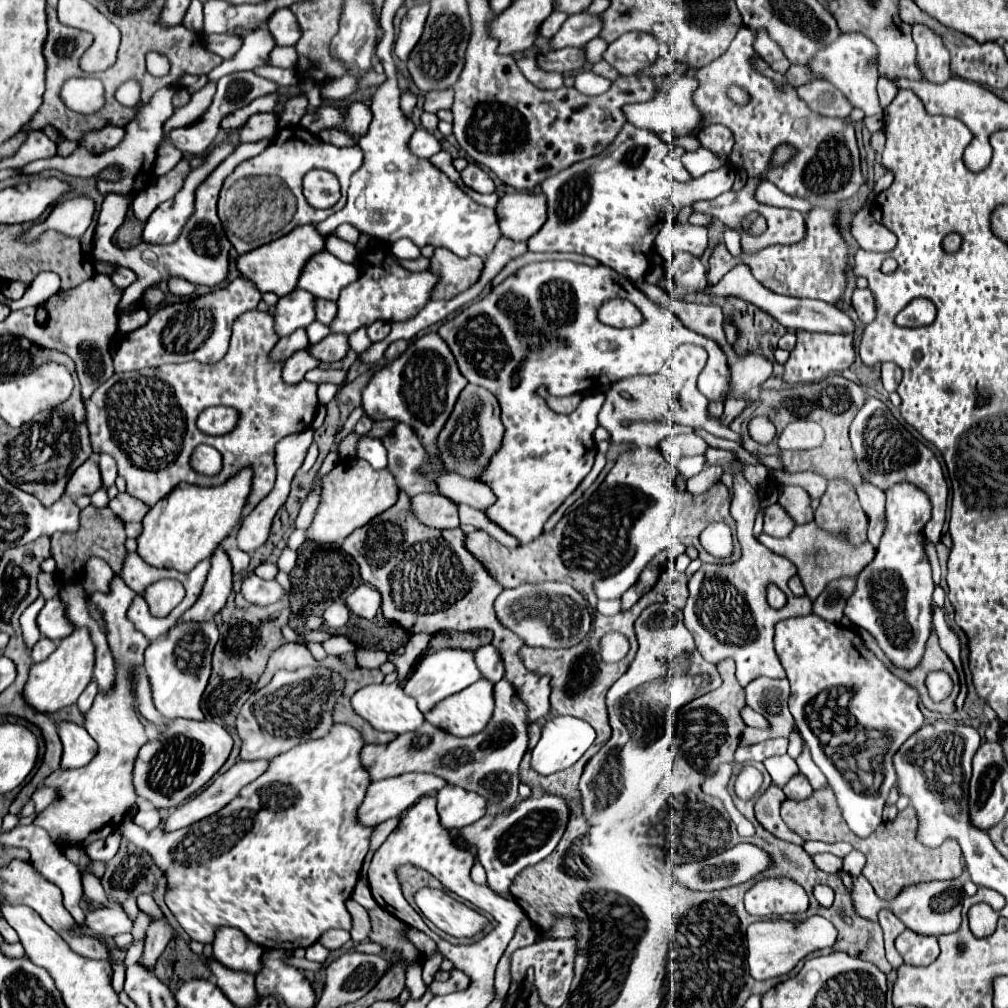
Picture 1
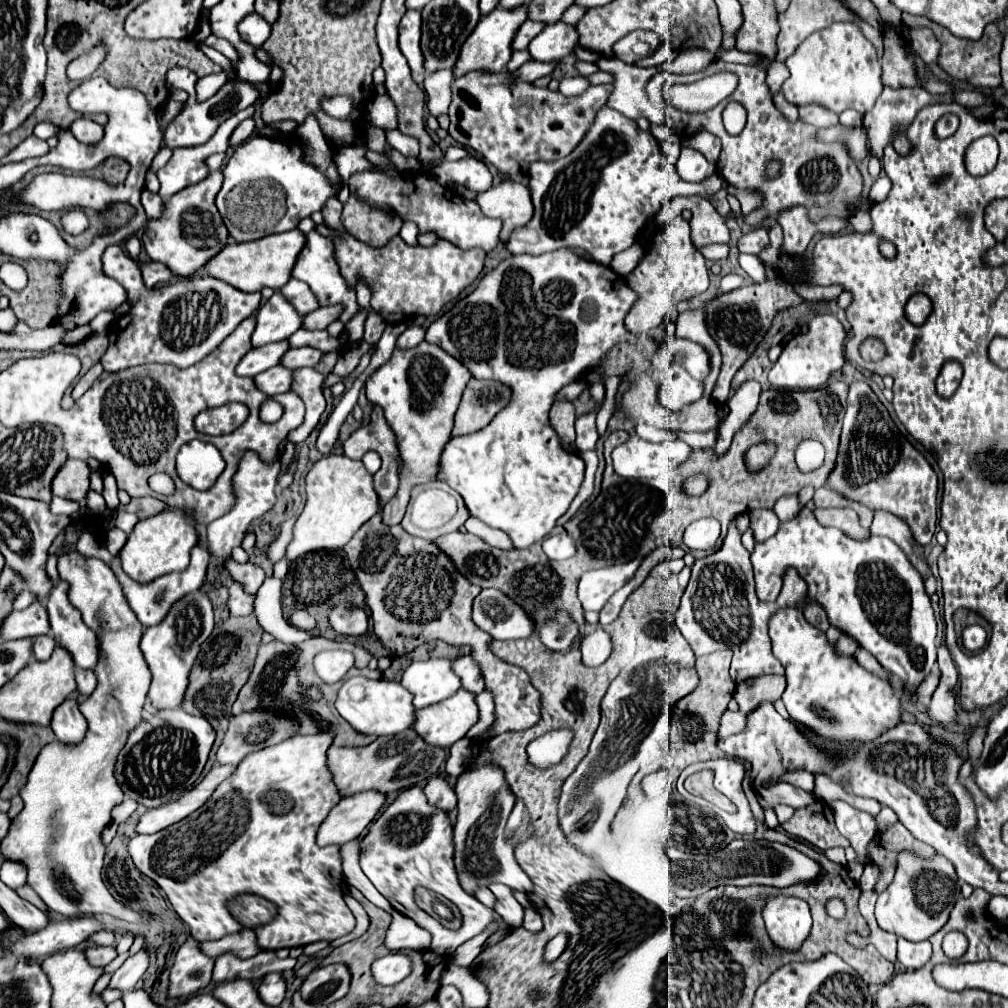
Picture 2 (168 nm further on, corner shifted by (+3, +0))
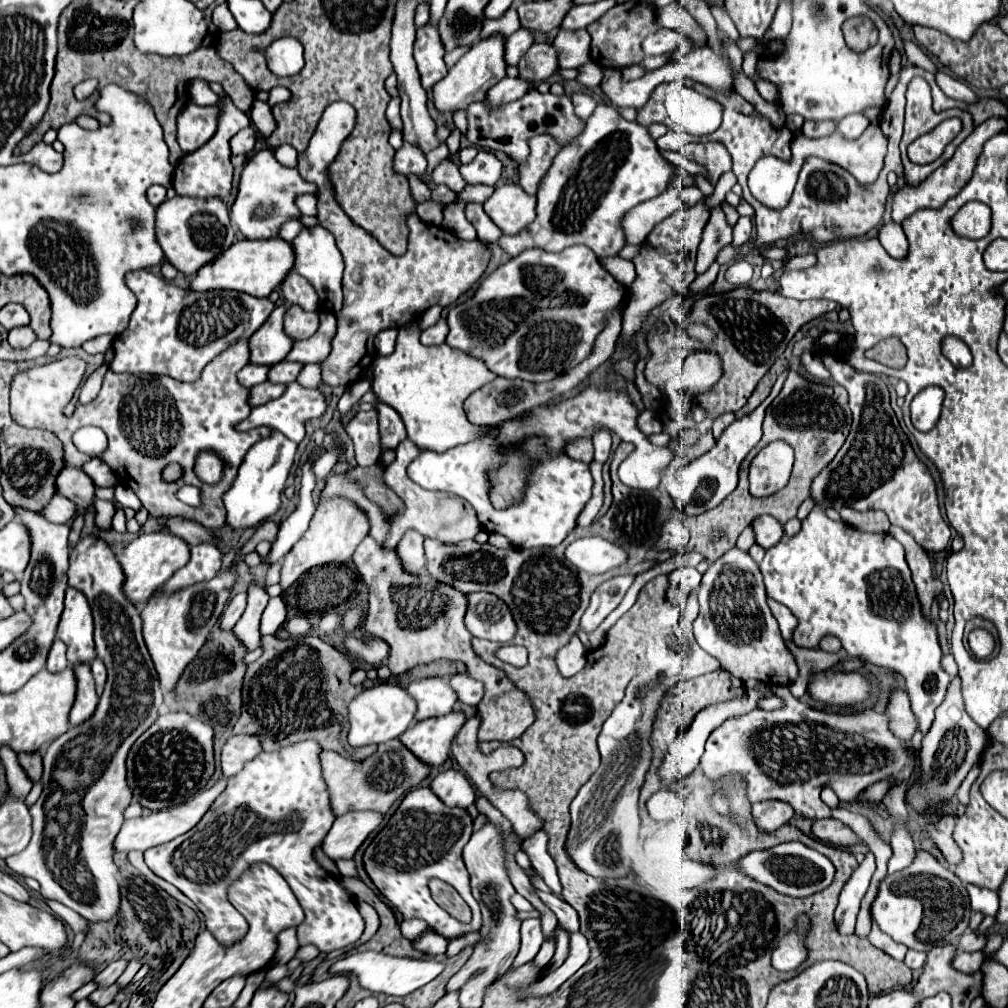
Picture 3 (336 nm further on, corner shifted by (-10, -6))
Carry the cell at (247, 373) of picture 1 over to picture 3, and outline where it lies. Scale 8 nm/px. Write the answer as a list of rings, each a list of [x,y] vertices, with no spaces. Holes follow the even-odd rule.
[[[239,340],[231,344],[217,360],[211,360],[201,378],[185,384],[171,380],[169,376],[133,376],[133,374],[117,374],[107,370],[105,384],[99,396],[83,404],[75,410],[73,416],[63,416],[63,434],[59,440],[65,448],[67,466],[81,468],[90,460],[87,454],[79,452],[73,444],[73,432],[81,426],[99,426],[107,438],[109,446],[101,454],[101,460],[117,474],[119,482],[129,486],[143,502],[155,518],[187,518],[201,522],[207,528],[221,528],[226,521],[226,510],[223,494],[231,488],[231,482],[237,476],[237,468],[243,462],[247,450],[271,434],[269,426],[259,426],[249,434],[235,430],[235,426],[249,416],[247,396],[249,390],[237,382],[237,372],[249,362],[247,340]],[[203,450],[213,450],[223,458],[223,478],[217,484],[205,484],[193,472],[197,454]],[[169,462],[179,462],[185,470],[185,476],[175,484],[163,484],[157,480],[157,472],[161,472]],[[183,484],[193,484],[202,490],[205,506],[191,508],[177,500],[177,490]]]

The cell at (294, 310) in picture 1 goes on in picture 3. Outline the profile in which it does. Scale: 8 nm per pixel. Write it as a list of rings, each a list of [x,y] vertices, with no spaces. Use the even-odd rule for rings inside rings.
[[[277,306],[269,320],[247,338],[249,344],[249,364],[261,364],[261,366],[273,366],[281,362],[291,346],[293,340],[283,330],[283,314],[287,306]]]

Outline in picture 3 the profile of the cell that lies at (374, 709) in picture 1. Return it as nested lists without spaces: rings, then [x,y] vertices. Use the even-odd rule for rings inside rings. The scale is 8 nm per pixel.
[[[381,682],[377,686],[365,688],[359,696],[349,702],[349,732],[347,742],[353,748],[367,744],[383,744],[387,740],[399,738],[409,726],[415,724],[415,702],[413,698],[397,684]]]

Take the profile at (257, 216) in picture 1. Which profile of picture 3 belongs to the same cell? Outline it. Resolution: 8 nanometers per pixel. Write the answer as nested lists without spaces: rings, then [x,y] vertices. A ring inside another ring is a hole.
[[[265,148],[251,156],[241,172],[241,182],[239,182],[239,194],[235,198],[235,204],[231,208],[231,220],[239,228],[239,232],[249,238],[273,238],[277,234],[277,228],[293,218],[299,218],[299,208],[295,206],[295,198],[299,194],[317,194],[315,184],[309,184],[301,180],[299,172],[295,168],[285,168],[281,166],[273,150]]]

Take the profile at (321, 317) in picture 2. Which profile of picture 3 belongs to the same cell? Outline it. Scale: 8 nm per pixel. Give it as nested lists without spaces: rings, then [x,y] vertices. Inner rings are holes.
[[[289,304],[285,312],[285,332],[293,340],[305,340],[313,336],[319,328],[319,316],[315,312],[305,312],[297,304]]]

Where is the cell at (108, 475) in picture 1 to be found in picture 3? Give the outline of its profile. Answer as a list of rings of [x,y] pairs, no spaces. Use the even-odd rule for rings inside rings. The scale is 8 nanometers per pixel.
[[[117,484],[117,486],[115,486],[115,500],[117,500],[121,506],[133,508],[135,512],[141,510],[141,500],[137,498],[137,494],[135,494],[131,488],[125,488],[123,484]]]

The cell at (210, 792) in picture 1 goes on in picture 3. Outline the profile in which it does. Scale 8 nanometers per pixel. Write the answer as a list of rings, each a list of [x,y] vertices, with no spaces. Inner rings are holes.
[[[221,778],[221,780],[219,780],[215,786],[211,786],[209,790],[203,790],[203,792],[199,792],[195,798],[191,798],[189,802],[177,804],[177,806],[169,808],[169,810],[165,808],[165,810],[151,812],[149,816],[139,816],[139,818],[133,818],[133,820],[125,820],[121,832],[119,832],[117,838],[115,838],[113,848],[115,848],[117,852],[125,852],[125,854],[131,852],[131,850],[141,850],[141,852],[145,852],[147,848],[153,848],[153,846],[157,846],[157,844],[171,842],[173,838],[177,838],[177,836],[189,832],[189,830],[203,818],[203,814],[209,810],[209,806],[213,804],[213,800],[223,792],[225,782],[227,782],[227,780]]]

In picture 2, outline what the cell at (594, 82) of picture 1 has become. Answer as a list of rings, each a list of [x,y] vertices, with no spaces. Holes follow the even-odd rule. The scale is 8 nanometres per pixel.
[[[586,76],[564,78],[564,80],[560,82],[560,92],[562,92],[564,96],[578,96],[578,94],[582,94],[588,86],[590,86],[590,82],[588,82]]]

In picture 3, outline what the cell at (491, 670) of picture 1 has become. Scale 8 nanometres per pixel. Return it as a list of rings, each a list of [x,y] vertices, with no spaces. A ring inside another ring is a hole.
[[[455,674],[449,680],[449,686],[453,688],[453,692],[457,692],[459,702],[463,702],[467,706],[477,706],[483,698],[483,684],[469,678],[467,674]]]

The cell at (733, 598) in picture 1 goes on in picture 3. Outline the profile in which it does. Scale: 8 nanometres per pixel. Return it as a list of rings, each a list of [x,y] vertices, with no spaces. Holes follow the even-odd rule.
[[[731,548],[703,574],[699,588],[699,616],[693,622],[695,640],[705,652],[723,662],[723,668],[735,678],[743,682],[757,680],[767,686],[787,686],[795,682],[799,670],[795,658],[781,642],[777,620],[765,600],[759,566],[747,552]]]

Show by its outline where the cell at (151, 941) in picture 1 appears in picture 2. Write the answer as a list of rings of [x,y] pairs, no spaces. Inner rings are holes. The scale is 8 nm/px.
[[[142,948],[140,952],[130,956],[122,964],[122,968],[118,968],[114,972],[110,986],[112,988],[120,988],[120,990],[132,990],[138,984],[138,980],[144,976],[148,966],[150,966],[150,950]]]

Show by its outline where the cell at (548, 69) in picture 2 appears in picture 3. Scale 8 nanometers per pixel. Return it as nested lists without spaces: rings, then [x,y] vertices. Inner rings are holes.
[[[503,78],[499,84],[489,88],[485,102],[489,102],[489,108],[499,108],[507,102],[513,102],[531,88],[531,82],[521,80],[521,78]]]

